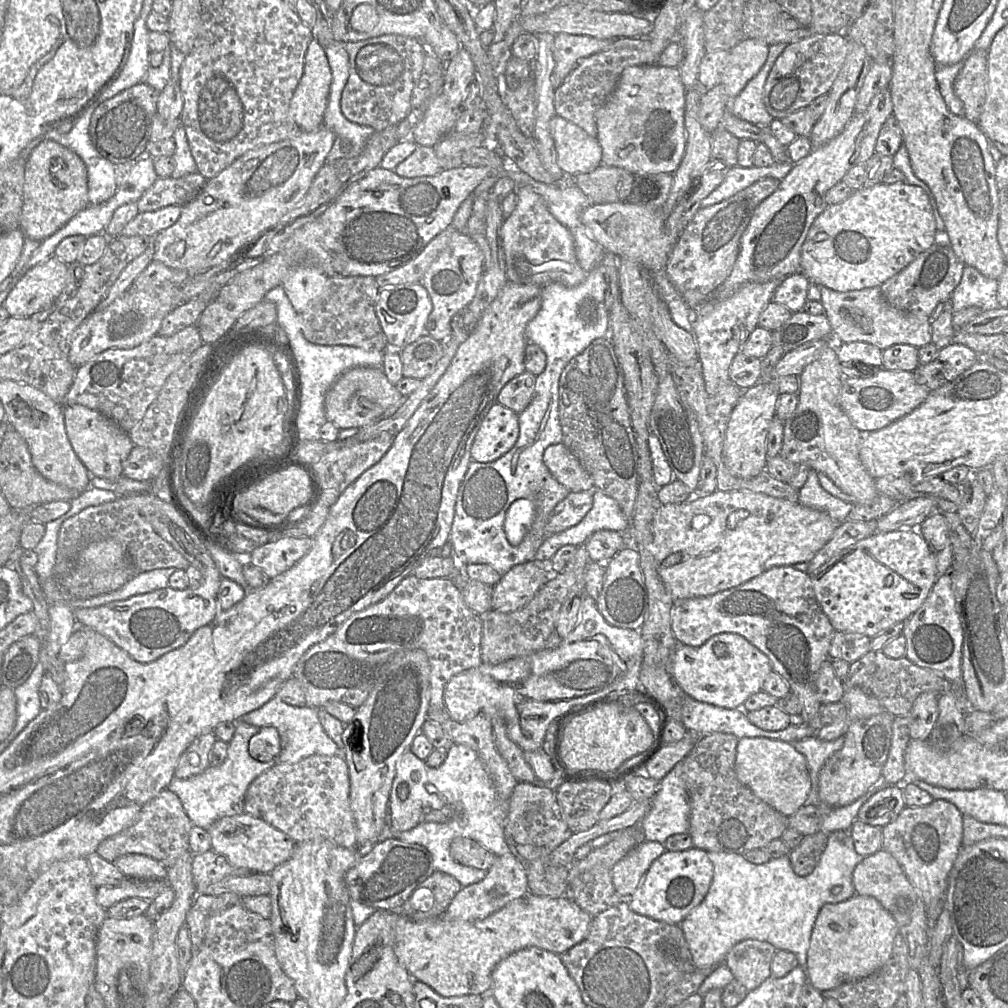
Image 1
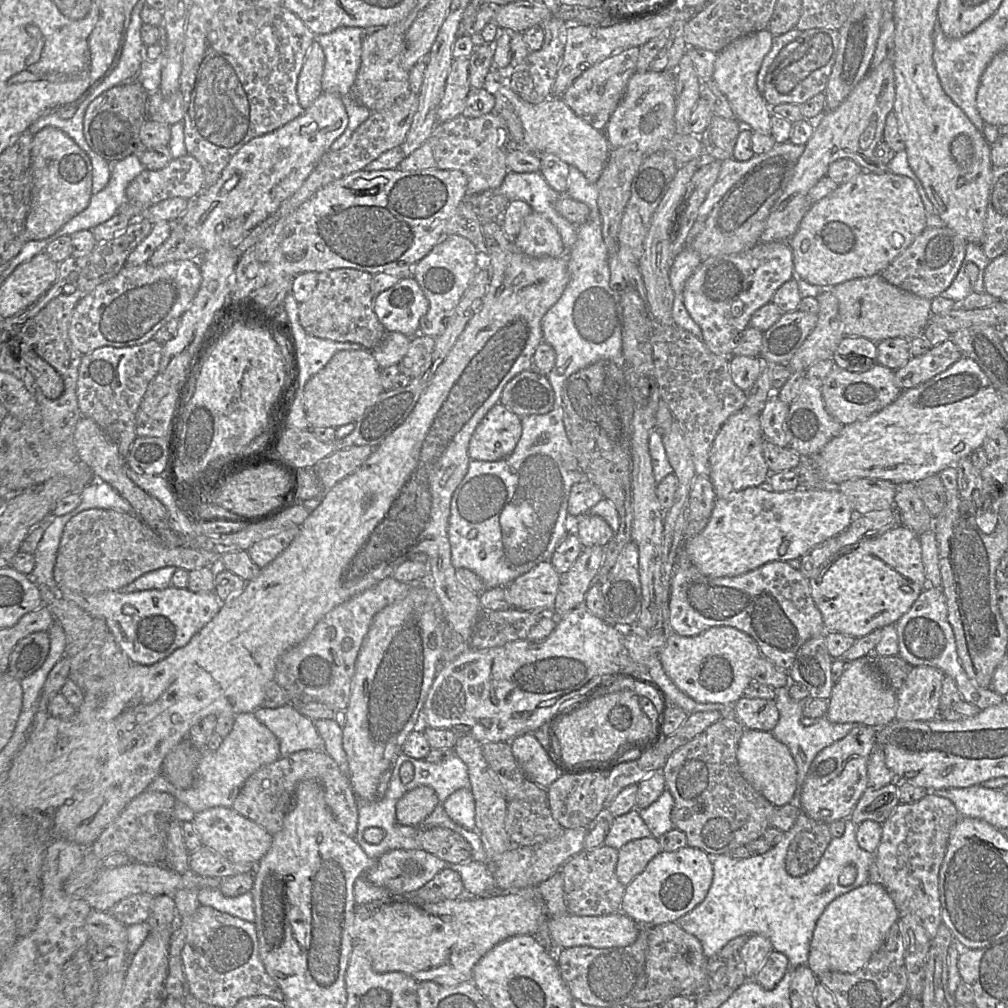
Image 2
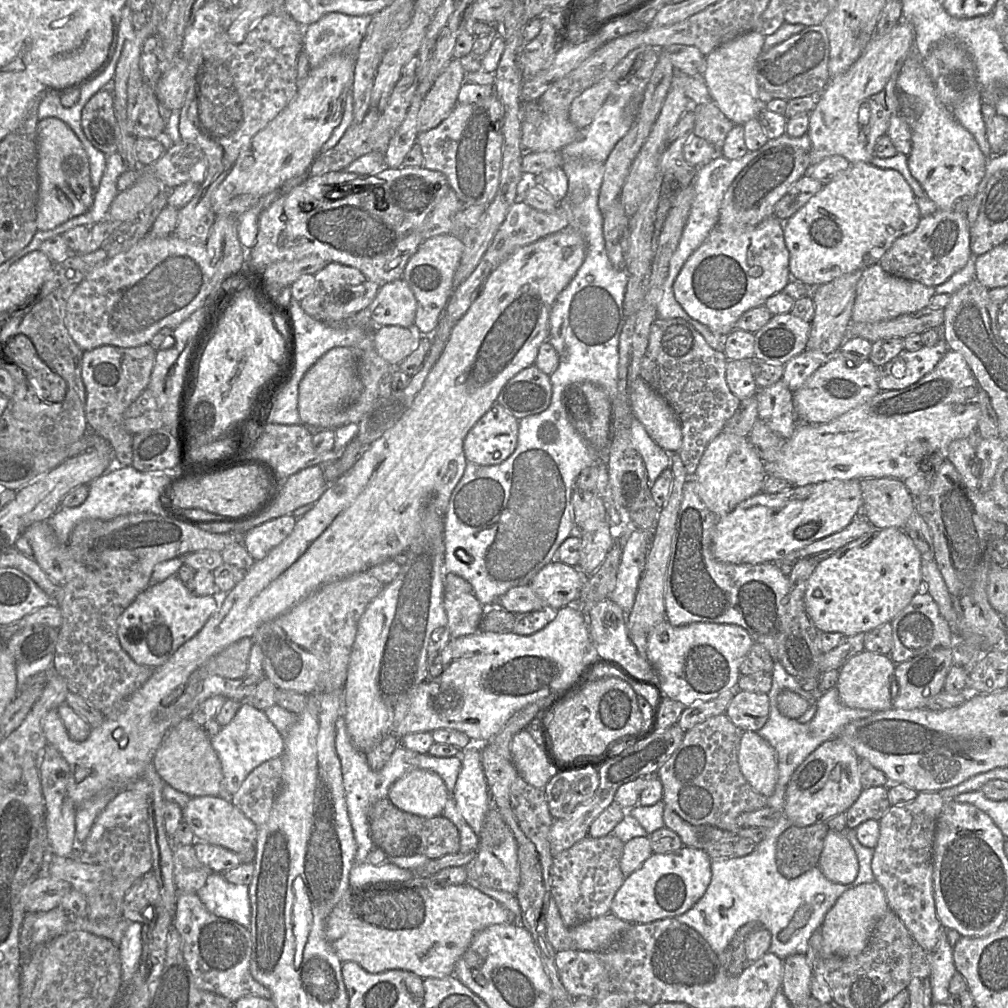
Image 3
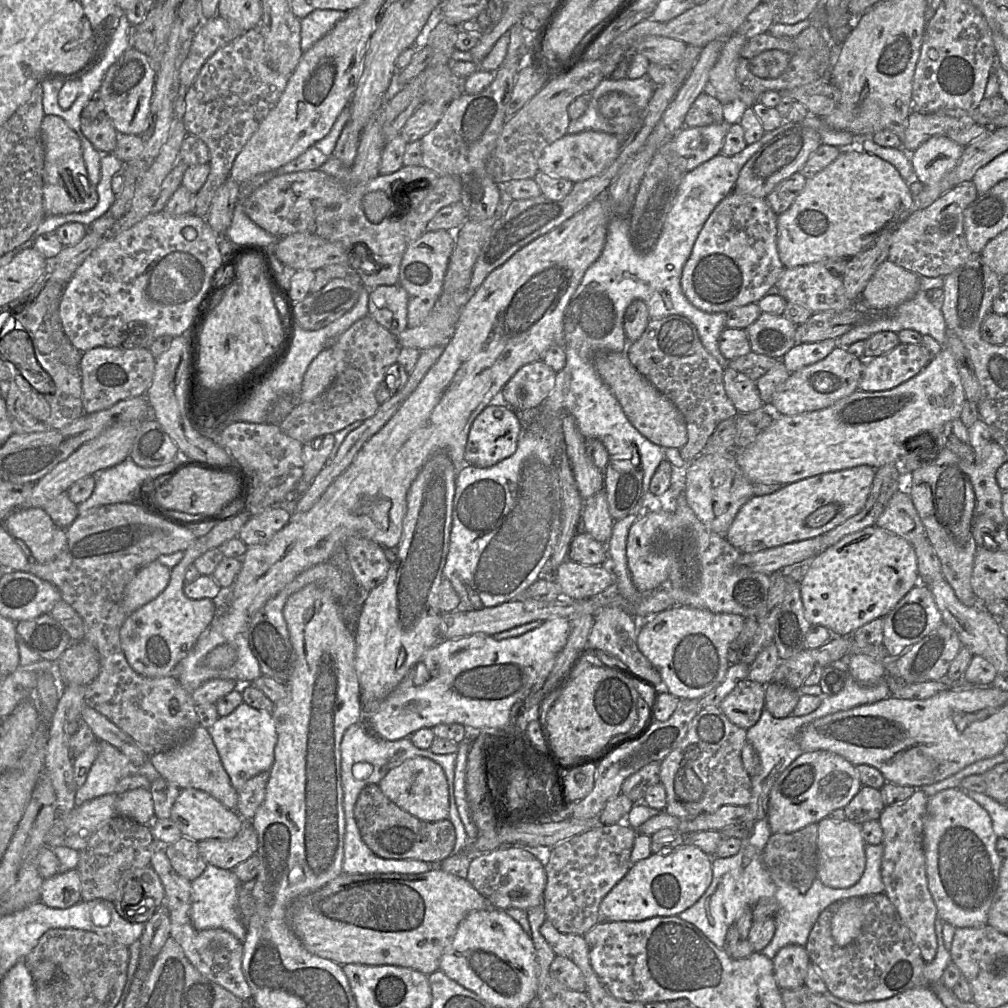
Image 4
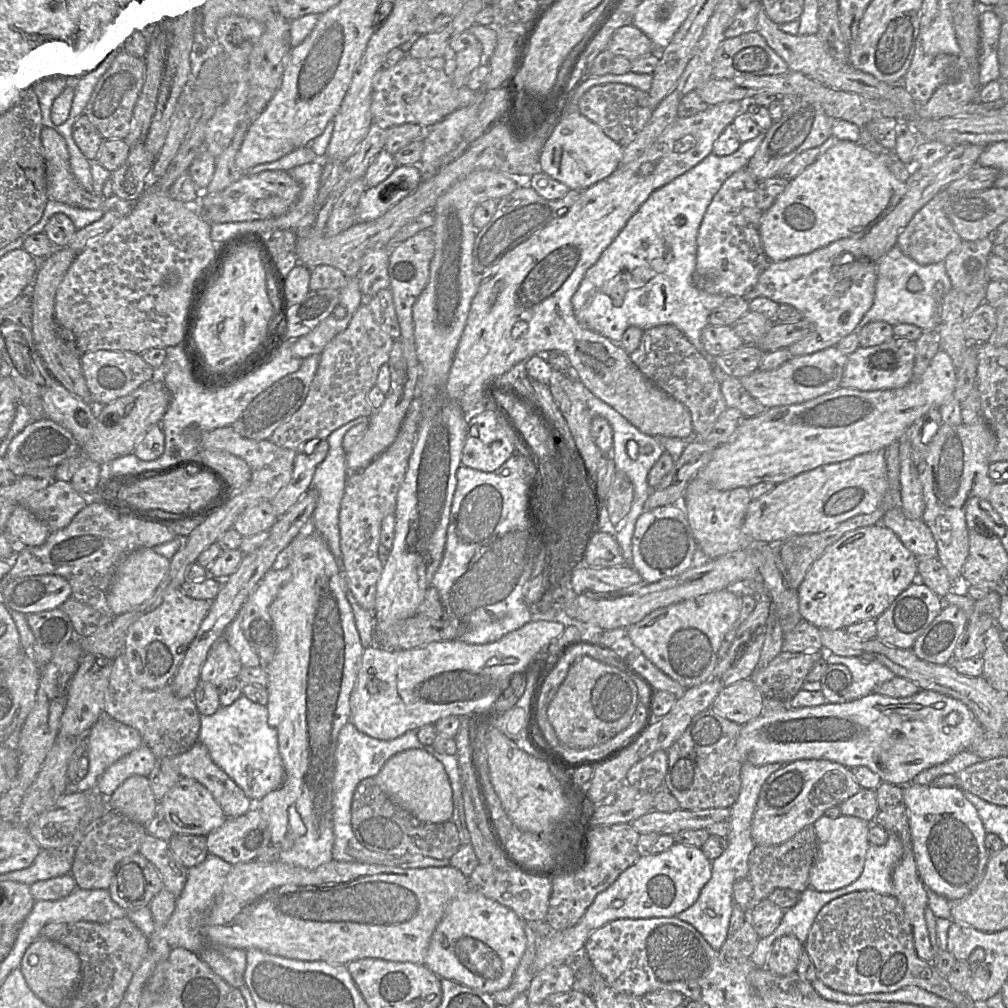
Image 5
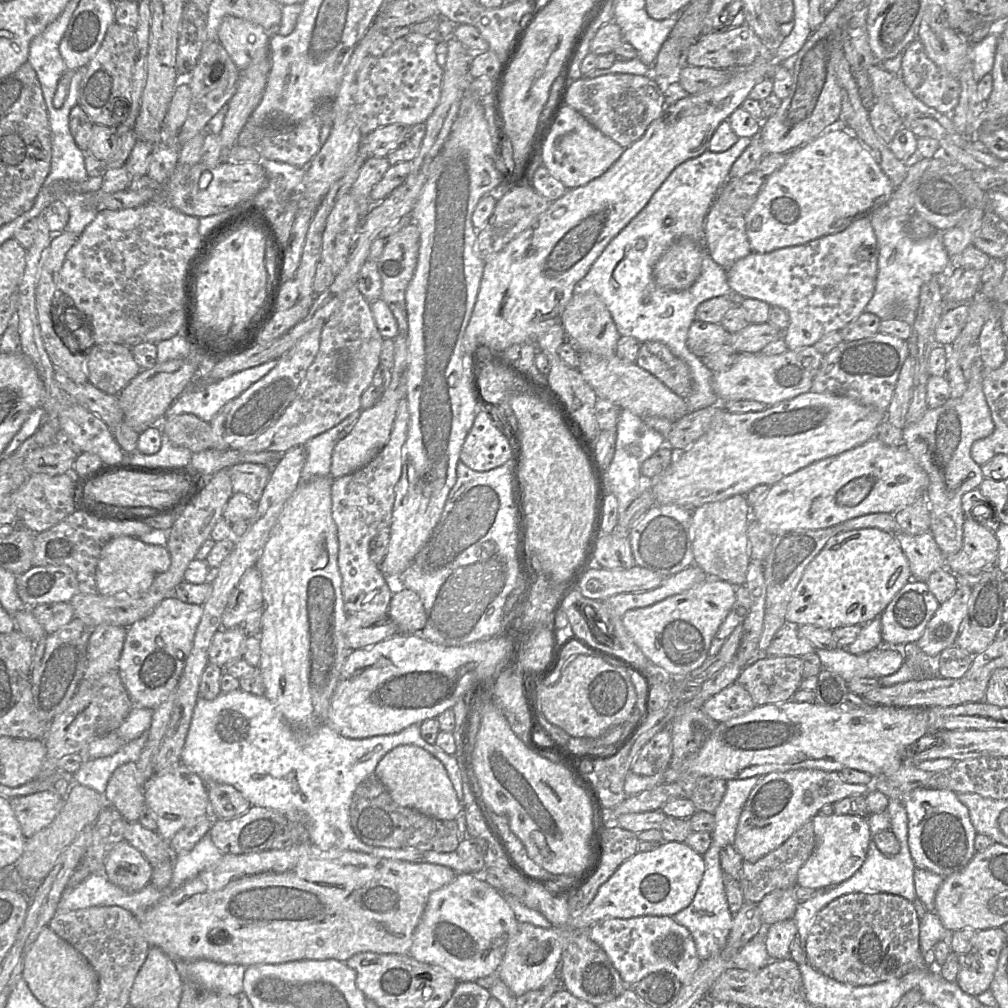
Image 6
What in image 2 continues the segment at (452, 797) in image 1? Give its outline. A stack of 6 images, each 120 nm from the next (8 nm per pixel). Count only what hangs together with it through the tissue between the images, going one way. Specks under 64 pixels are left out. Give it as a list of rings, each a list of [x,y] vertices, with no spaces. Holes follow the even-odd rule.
[[[402,752],[398,762],[394,761],[391,778],[398,778],[398,770],[403,762],[409,762],[415,766],[413,778],[405,784],[405,791],[409,792],[418,786],[433,788],[438,797],[438,804],[444,803],[452,793],[461,788],[470,788],[468,769],[463,760],[456,754],[436,763],[430,763],[426,759],[415,759]],[[474,860],[459,864],[447,862],[447,868],[460,874],[466,893],[464,896],[490,897],[504,893],[499,891],[487,864]]]

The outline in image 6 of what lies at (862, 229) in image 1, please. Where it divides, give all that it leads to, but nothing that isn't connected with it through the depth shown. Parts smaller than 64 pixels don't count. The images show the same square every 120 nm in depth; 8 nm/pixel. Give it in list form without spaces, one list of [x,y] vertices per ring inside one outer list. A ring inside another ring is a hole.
[[[827,130],[788,153],[785,164],[765,178],[755,203],[745,214],[752,252],[768,253],[839,233],[859,219],[870,218],[876,210],[888,203],[895,190],[872,154],[853,133]]]

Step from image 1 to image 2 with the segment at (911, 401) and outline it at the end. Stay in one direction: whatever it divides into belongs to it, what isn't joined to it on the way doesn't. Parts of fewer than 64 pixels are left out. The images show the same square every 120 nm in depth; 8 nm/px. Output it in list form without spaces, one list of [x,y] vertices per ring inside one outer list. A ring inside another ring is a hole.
[[[834,362],[822,385],[822,397],[827,412],[843,425],[879,412],[891,404],[901,391],[895,382],[895,372],[880,364],[875,364],[866,372],[855,373],[838,367]]]

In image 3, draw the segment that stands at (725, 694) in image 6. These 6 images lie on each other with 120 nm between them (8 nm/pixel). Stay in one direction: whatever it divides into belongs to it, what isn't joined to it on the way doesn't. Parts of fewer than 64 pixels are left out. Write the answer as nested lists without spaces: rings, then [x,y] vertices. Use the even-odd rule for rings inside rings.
[[[739,690],[730,701],[725,714],[742,731],[758,731],[769,718],[768,693]]]

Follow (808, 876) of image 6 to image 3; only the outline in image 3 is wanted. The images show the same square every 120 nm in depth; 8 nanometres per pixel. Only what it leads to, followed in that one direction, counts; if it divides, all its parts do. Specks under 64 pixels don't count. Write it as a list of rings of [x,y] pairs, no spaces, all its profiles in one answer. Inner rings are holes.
[[[828,831],[818,866],[823,875],[834,883],[850,884],[856,879],[859,862],[844,832]]]

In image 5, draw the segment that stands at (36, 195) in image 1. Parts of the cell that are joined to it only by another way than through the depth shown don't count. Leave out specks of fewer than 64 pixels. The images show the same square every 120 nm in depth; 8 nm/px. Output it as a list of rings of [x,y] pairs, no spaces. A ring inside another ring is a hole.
[[[50,117],[50,126],[42,126],[41,139],[45,154],[45,174],[49,198],[59,199],[81,208],[98,208],[103,194],[89,191],[75,177],[64,137]]]

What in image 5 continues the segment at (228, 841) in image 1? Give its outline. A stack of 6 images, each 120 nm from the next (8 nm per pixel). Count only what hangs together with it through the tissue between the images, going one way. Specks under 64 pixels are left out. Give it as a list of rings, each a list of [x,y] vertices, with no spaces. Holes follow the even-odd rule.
[[[180,777],[158,802],[158,811],[174,834],[207,836],[228,819],[210,791],[197,780],[188,777]]]

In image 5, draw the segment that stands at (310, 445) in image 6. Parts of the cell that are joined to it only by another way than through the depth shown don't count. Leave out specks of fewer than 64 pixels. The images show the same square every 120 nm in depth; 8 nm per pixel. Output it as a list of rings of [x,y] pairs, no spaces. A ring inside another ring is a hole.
[[[358,417],[333,431],[327,437],[329,451],[325,459],[317,466],[310,487],[316,493],[317,504],[312,513],[309,525],[321,535],[340,568],[342,551],[340,547],[339,512],[341,500],[344,494],[345,481],[348,476],[346,452],[342,447],[342,441],[348,430],[359,425],[363,421],[369,421],[369,417]]]

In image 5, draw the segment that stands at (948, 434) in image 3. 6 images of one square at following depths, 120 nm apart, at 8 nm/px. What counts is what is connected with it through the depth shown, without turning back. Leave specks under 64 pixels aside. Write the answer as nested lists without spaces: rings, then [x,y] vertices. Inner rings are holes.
[[[939,349],[922,376],[912,379],[904,387],[875,391],[839,387],[835,391],[800,404],[766,409],[759,415],[744,418],[729,440],[715,448],[711,459],[695,477],[721,491],[738,487],[750,488],[761,482],[777,485],[821,465],[838,463],[860,454],[879,451],[898,440],[915,420],[930,409],[939,409],[954,398],[955,386],[956,368],[950,356]]]

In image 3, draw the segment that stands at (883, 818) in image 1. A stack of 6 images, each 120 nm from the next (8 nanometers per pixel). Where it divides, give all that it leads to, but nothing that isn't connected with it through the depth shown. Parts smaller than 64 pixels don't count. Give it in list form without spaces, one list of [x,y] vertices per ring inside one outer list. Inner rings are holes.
[[[888,787],[864,788],[858,799],[845,812],[846,826],[856,831],[867,820],[879,821],[890,807]]]

